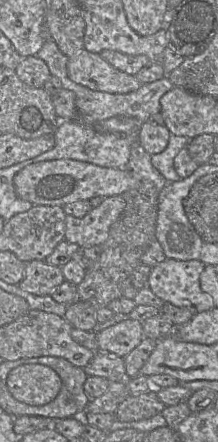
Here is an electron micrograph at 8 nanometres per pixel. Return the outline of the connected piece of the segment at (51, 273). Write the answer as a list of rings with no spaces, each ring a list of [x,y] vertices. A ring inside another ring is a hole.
[[[32,260],[25,262],[24,276],[18,286],[31,294],[44,296],[51,295],[64,281],[61,267],[45,260]]]

